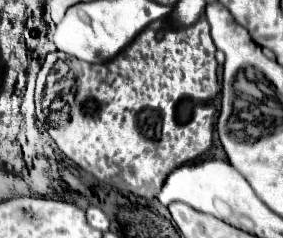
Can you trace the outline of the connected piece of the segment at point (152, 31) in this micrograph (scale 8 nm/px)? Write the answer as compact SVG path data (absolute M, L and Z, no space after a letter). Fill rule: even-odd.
M206 16L192 26L180 26L172 30L168 28L164 30L162 38L156 38L156 30L158 28L154 26L142 30L142 34L138 34L134 42L130 42L130 46L126 46L126 50L116 54L116 58L112 58L110 62L86 64L72 58L70 62L66 62L70 72L62 72L62 76L58 76L54 84L48 84L48 76L58 74L58 62L62 62L62 58L50 56L46 60L46 66L42 68L42 78L36 82L36 104L40 122L44 122L46 132L52 136L58 148L74 164L78 164L82 170L96 176L98 180L106 184L118 184L122 192L144 198L154 198L172 170L186 162L192 162L212 146L216 118L214 100L220 93L218 63L214 58L216 46L210 38ZM56 112L58 116L60 112L64 112L68 124L54 122Z

